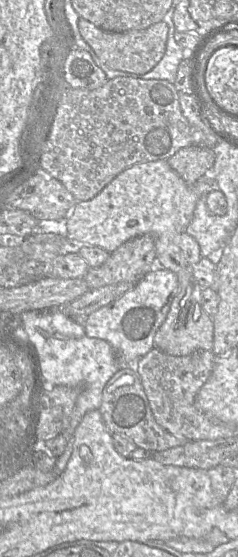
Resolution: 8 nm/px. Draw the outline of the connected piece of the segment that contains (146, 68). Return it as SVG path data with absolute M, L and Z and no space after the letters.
M80 17L79 31L97 56L110 68L143 75L151 71L162 59L167 45L168 26L164 21L148 28L127 32L105 31Z

